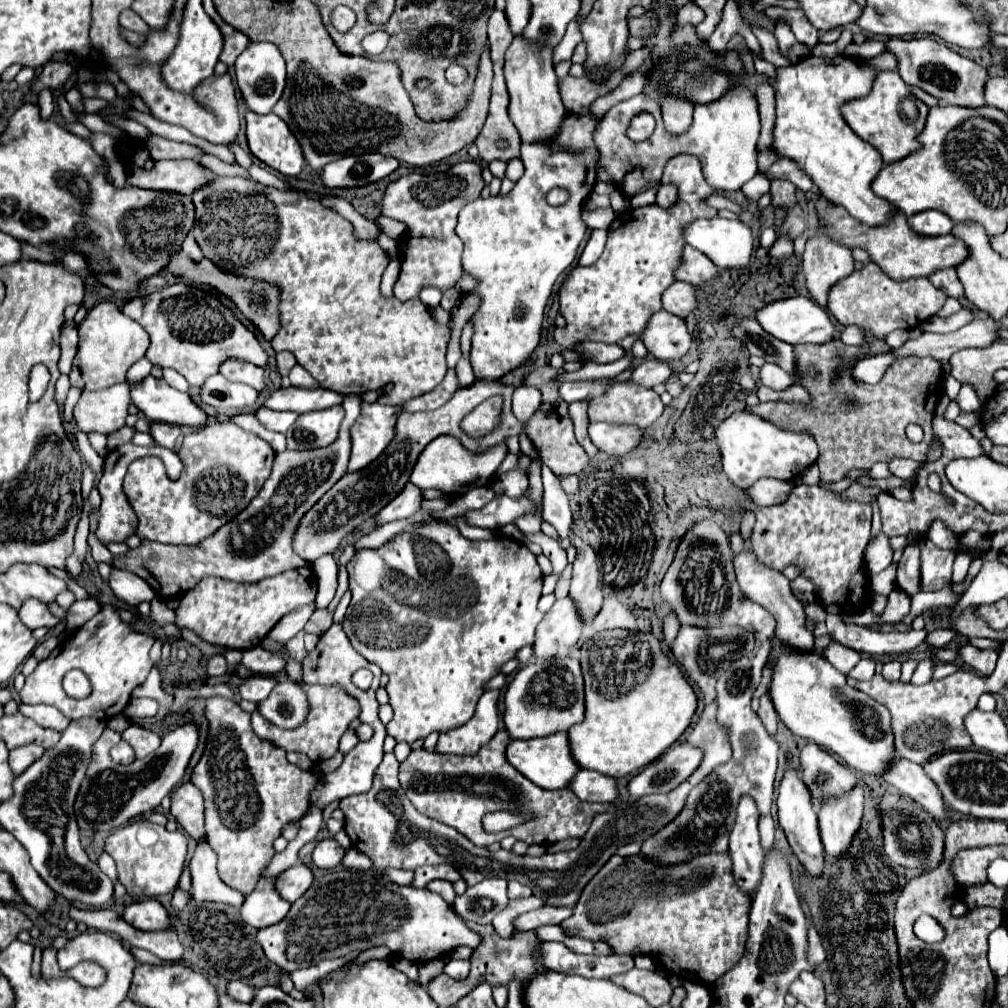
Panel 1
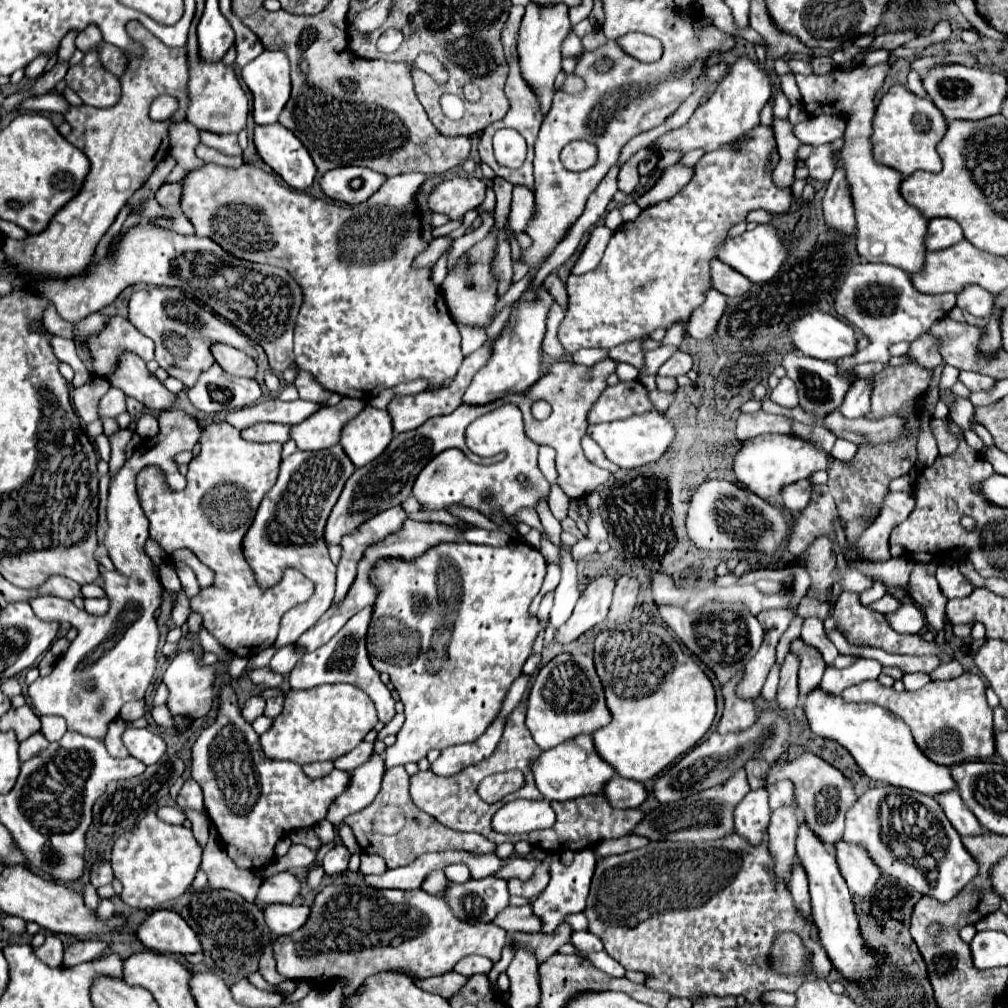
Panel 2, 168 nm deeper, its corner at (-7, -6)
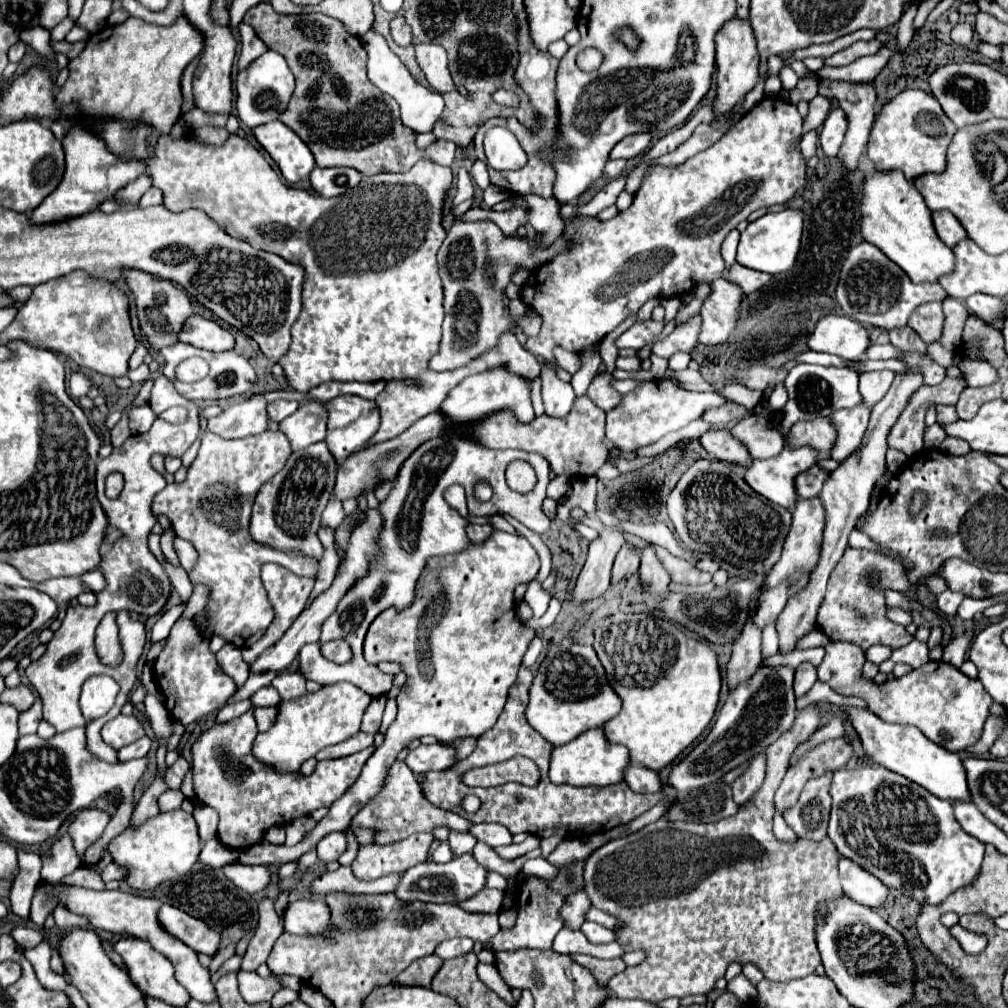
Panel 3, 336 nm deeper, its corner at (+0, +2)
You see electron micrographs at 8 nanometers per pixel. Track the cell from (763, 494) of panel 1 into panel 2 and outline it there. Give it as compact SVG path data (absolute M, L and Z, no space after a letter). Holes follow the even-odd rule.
M808 479L796 481L790 487L784 487L782 493L780 493L782 507L786 511L790 511L790 513L802 511L808 505L808 501L810 501L810 489L812 489L812 485L810 485Z

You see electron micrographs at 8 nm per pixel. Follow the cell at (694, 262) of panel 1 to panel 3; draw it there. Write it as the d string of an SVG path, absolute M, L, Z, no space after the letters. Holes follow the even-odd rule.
M735 263L735 265L731 267L727 279L733 281L733 283L737 283L737 285L741 285L745 293L753 293L753 291L765 287L765 285L773 279L773 275L759 273L759 271L751 271L751 269L747 269L747 267Z

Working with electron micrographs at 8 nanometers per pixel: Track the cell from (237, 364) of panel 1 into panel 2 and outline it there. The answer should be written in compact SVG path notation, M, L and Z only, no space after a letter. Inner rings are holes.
M216 343L212 347L212 355L216 359L216 363L228 373L228 375L238 375L238 377L248 377L248 379L256 379L256 361L250 359L246 353L230 347L230 345L222 345Z

